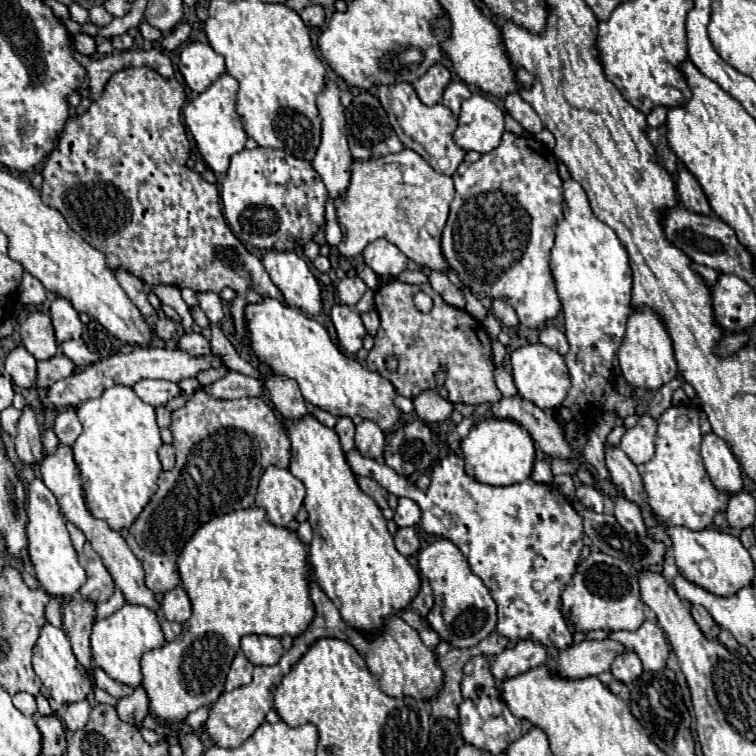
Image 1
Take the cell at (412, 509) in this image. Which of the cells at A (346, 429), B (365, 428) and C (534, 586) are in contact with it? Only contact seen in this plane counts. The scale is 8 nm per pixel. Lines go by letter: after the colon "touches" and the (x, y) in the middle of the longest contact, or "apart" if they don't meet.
A: apart
B: apart
C: touches (416, 504)

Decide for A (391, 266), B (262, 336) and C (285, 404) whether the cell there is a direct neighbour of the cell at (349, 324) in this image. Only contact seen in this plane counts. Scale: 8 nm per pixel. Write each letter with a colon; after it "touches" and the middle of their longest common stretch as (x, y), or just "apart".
A: apart
B: touches (344, 351)
C: apart

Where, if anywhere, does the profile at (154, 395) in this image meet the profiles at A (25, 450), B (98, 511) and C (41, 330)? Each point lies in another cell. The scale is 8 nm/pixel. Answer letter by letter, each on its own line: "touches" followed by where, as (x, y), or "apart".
A: apart
B: touches (141, 398)
C: apart

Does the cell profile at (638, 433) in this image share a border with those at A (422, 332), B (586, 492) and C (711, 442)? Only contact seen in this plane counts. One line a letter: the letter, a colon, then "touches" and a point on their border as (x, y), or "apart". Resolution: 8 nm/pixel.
A: apart
B: apart
C: apart

